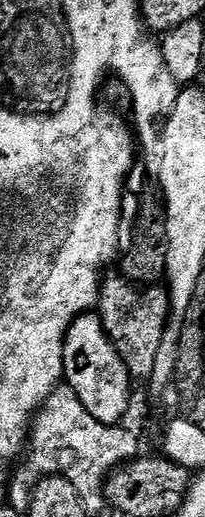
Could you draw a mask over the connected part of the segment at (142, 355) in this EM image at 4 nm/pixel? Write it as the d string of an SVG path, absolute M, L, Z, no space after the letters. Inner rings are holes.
M123 277L101 284L96 314L102 321L106 335L118 348L124 365L130 370L131 380L149 380L152 365L156 365L156 352L164 339L170 318L170 293L162 285L138 286Z

